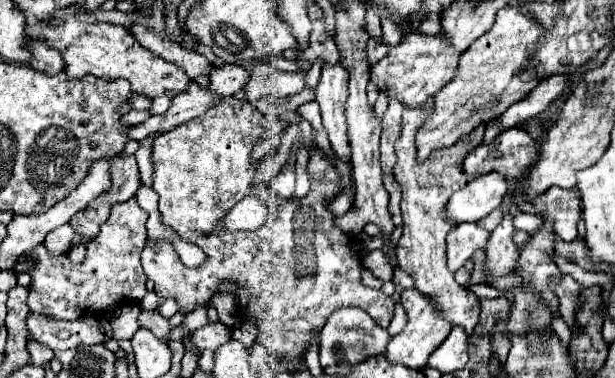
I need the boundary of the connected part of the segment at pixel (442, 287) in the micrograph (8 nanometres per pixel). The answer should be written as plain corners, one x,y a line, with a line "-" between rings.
430,97
430,101
426,101
426,105
422,105
422,109
404,109
402,129
394,143
394,151
396,151
396,159
398,159
396,167
394,167
394,177
402,189
400,209
402,209
402,219
404,219
402,237
398,241
396,255
400,261
400,267
408,275
414,277
414,287
418,291
434,297
442,317
448,319
452,325
464,327
466,333
472,333
480,319
478,297
470,289
460,287
454,281
454,273
450,273
450,269
446,269
446,235
450,229
454,229
454,225
450,221
446,221
440,213
446,207
446,199
450,199
450,195
454,191
458,191
466,185
468,179
462,173
462,161
464,161
466,153
470,153
470,149
474,149
476,145
482,143
486,127
484,125
476,127
468,137
458,139
448,149
436,149
426,161
420,163
418,153
416,153
414,133
418,131
418,125
422,125
422,121
426,121
426,113
430,113
432,103
434,101

